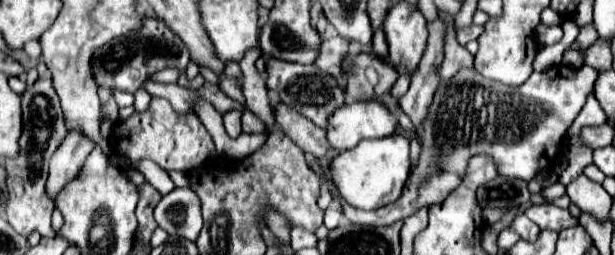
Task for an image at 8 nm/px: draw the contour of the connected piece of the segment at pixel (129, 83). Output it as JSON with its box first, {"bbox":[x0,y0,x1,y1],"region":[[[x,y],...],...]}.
{"bbox":[91,17,189,93],"region":[[[145,17],[141,31],[123,35],[121,39],[113,39],[111,43],[99,47],[93,53],[91,73],[99,87],[105,87],[111,91],[135,93],[153,73],[161,71],[163,67],[173,65],[183,71],[187,67],[187,63],[189,63],[189,51],[181,43],[181,39],[177,39],[177,35],[173,35],[169,31],[169,27],[165,27],[165,23]]]}

